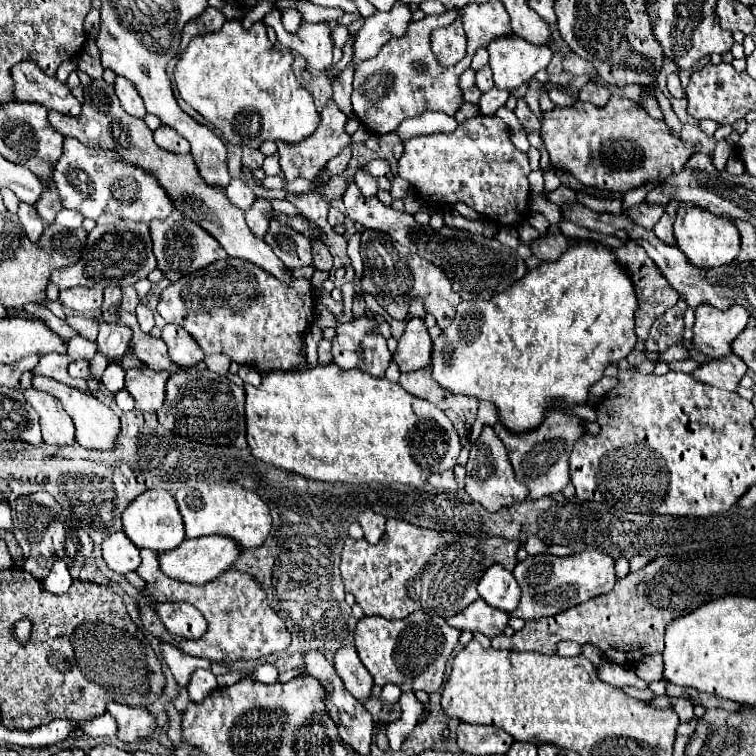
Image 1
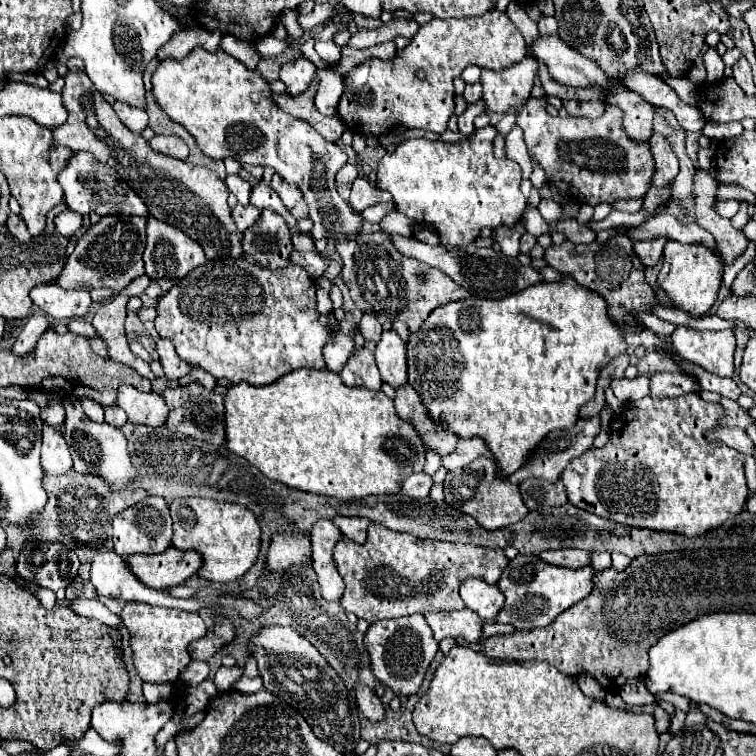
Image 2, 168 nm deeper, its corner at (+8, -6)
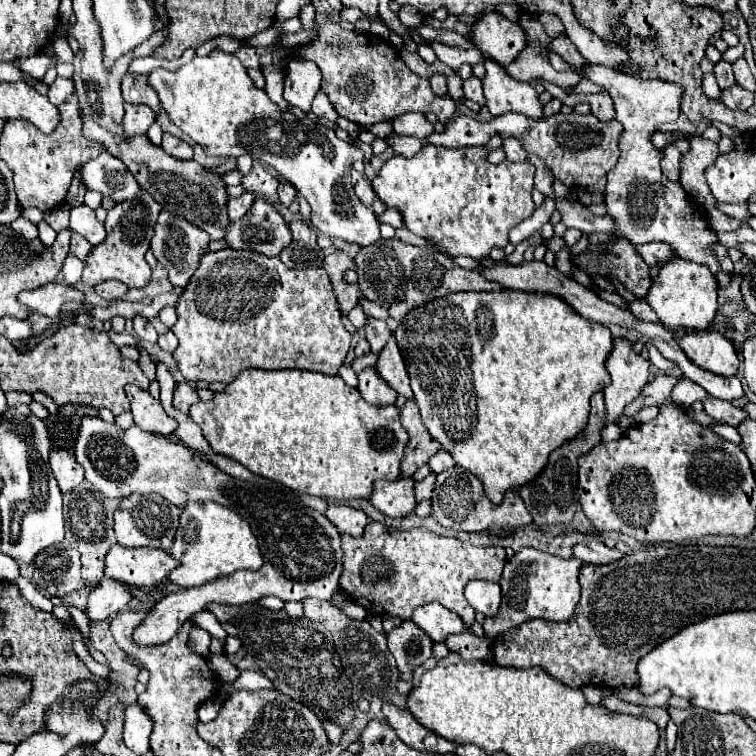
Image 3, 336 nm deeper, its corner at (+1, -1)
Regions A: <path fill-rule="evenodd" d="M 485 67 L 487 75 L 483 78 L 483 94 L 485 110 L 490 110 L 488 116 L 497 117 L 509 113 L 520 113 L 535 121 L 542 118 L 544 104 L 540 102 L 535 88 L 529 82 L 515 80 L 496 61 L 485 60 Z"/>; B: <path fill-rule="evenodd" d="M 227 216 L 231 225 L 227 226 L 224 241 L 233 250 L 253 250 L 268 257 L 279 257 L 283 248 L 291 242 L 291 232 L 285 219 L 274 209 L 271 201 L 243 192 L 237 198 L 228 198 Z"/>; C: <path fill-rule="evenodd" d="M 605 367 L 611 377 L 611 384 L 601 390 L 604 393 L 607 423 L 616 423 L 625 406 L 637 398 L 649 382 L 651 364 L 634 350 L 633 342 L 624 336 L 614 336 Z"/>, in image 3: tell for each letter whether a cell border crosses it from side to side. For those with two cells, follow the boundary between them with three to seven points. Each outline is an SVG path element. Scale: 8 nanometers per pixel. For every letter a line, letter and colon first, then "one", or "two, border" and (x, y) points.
A: one
B: two, border (255, 198), (250, 208), (239, 219), (231, 222)
C: one

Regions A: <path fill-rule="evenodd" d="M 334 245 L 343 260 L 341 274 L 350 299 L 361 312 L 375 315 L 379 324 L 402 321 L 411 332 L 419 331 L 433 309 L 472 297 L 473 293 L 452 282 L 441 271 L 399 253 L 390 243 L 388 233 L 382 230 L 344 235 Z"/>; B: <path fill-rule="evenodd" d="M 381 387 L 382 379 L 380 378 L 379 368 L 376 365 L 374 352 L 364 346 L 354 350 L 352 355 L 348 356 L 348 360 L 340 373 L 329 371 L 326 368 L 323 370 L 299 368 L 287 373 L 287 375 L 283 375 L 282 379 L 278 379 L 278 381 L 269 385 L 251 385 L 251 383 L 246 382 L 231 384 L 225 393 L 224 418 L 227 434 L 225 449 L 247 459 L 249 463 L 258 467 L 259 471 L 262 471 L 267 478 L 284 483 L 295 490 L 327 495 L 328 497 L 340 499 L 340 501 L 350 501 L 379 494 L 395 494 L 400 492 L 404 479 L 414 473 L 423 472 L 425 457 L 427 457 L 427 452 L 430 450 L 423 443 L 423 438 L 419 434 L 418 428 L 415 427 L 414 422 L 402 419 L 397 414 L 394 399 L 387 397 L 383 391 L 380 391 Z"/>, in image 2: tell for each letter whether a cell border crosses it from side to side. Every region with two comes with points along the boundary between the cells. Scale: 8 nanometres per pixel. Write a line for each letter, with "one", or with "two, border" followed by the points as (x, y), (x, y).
A: one
B: two, border (340, 373), (340, 378), (350, 386), (365, 386), (373, 390), (379, 390)

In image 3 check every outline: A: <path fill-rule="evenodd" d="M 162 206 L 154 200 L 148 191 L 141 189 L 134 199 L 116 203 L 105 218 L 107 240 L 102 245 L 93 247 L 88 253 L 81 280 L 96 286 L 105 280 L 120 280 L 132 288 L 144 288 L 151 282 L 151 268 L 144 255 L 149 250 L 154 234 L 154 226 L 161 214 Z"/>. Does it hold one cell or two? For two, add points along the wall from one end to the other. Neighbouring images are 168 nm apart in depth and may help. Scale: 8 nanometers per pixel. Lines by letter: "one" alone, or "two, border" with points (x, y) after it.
A: one

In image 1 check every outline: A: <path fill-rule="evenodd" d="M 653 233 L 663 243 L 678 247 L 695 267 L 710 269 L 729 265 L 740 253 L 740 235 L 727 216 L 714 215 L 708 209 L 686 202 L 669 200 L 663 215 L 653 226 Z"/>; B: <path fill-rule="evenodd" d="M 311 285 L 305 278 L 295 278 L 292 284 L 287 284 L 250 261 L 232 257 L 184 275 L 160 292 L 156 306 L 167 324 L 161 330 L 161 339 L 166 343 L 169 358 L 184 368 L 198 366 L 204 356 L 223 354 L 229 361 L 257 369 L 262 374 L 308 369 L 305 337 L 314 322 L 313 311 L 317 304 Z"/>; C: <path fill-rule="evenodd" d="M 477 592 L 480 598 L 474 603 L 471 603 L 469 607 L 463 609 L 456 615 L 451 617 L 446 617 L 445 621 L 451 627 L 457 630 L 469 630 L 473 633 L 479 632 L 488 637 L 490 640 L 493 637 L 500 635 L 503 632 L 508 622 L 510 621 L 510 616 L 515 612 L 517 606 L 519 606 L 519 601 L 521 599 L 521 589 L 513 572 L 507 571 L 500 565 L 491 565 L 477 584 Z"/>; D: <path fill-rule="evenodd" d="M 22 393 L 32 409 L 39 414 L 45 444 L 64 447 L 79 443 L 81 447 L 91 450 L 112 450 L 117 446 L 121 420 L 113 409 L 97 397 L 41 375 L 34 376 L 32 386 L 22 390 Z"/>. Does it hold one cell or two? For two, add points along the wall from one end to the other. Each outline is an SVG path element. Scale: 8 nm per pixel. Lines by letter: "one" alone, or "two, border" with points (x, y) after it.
A: two, border (680, 202), (673, 221), (672, 234), (675, 245)
B: two, border (167, 324), (174, 323), (179, 325), (194, 340), (204, 355)
C: two, border (480, 598), (494, 608), (499, 608), (510, 615)
D: two, border (32, 386), (48, 392), (62, 405), (72, 420), (76, 442)

